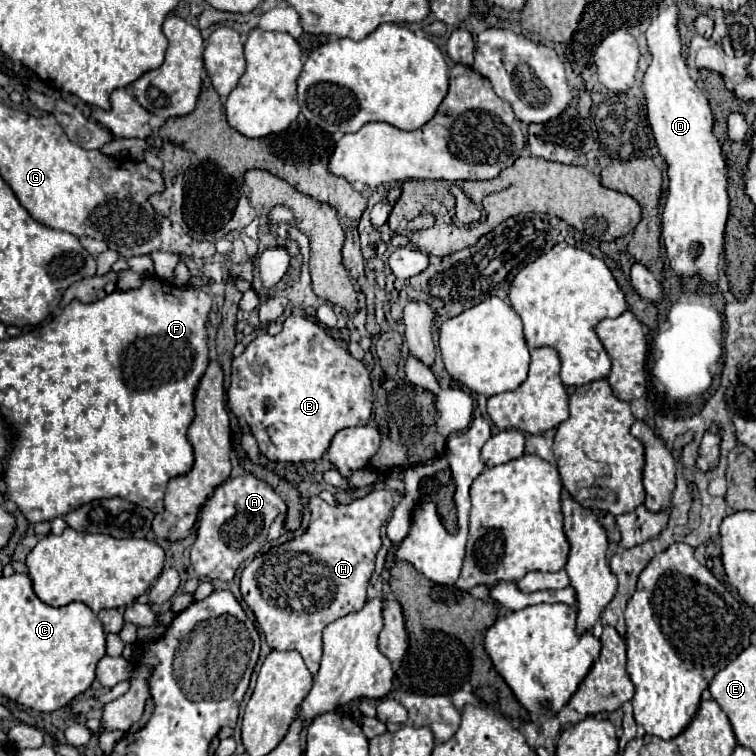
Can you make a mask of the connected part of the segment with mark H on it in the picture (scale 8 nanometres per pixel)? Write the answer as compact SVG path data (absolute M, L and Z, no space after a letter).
M380 488L372 490L364 498L354 500L352 504L340 504L330 506L320 496L310 498L310 526L302 536L296 536L294 540L270 548L266 554L258 554L242 572L240 590L244 602L250 606L250 610L256 616L258 626L262 628L266 642L272 650L298 650L306 668L312 676L320 670L322 660L322 630L326 624L360 610L366 604L366 586L374 572L374 558L376 552L382 546L380 530L388 522L394 500L390 490Z

